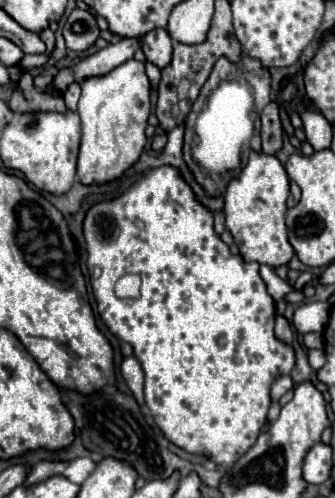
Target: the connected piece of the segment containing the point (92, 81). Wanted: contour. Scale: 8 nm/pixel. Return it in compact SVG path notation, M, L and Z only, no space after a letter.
M130 59L108 75L90 77L82 83L78 103L82 143L78 155L78 179L82 185L100 185L118 179L142 155L146 145L146 121L150 115L150 81L144 63Z

